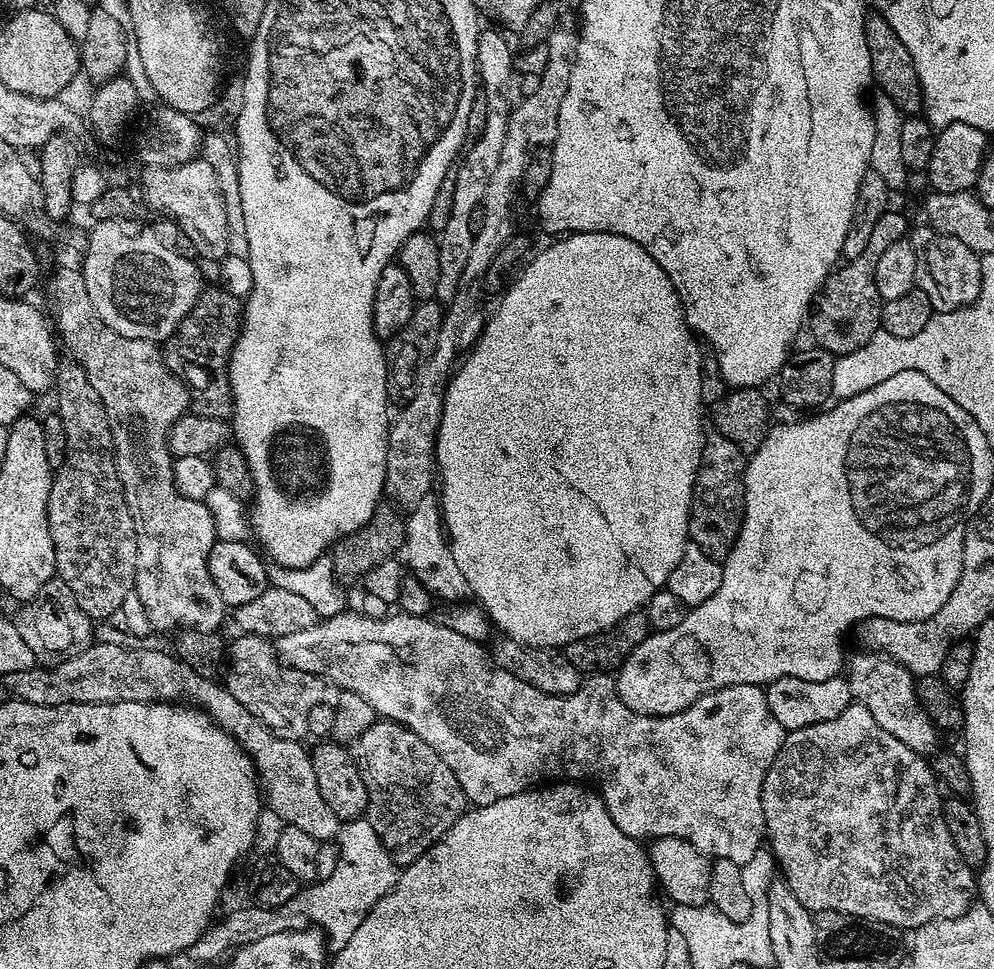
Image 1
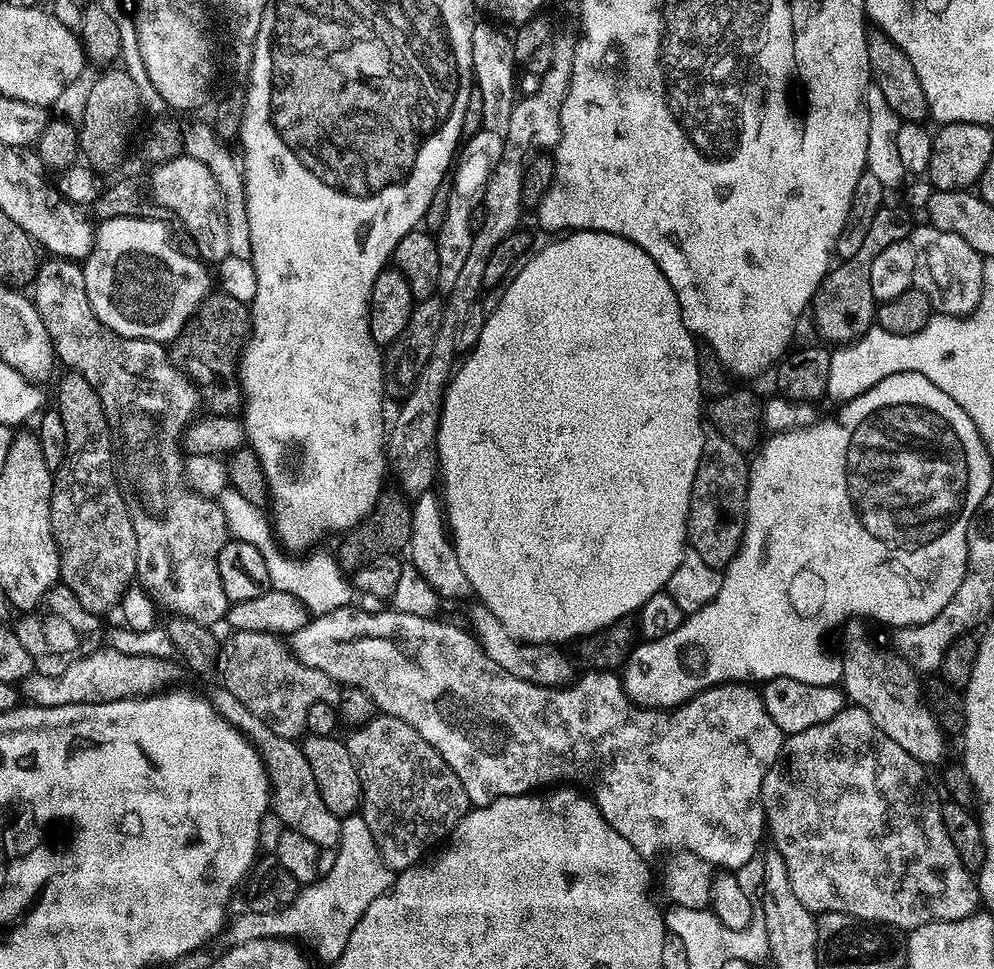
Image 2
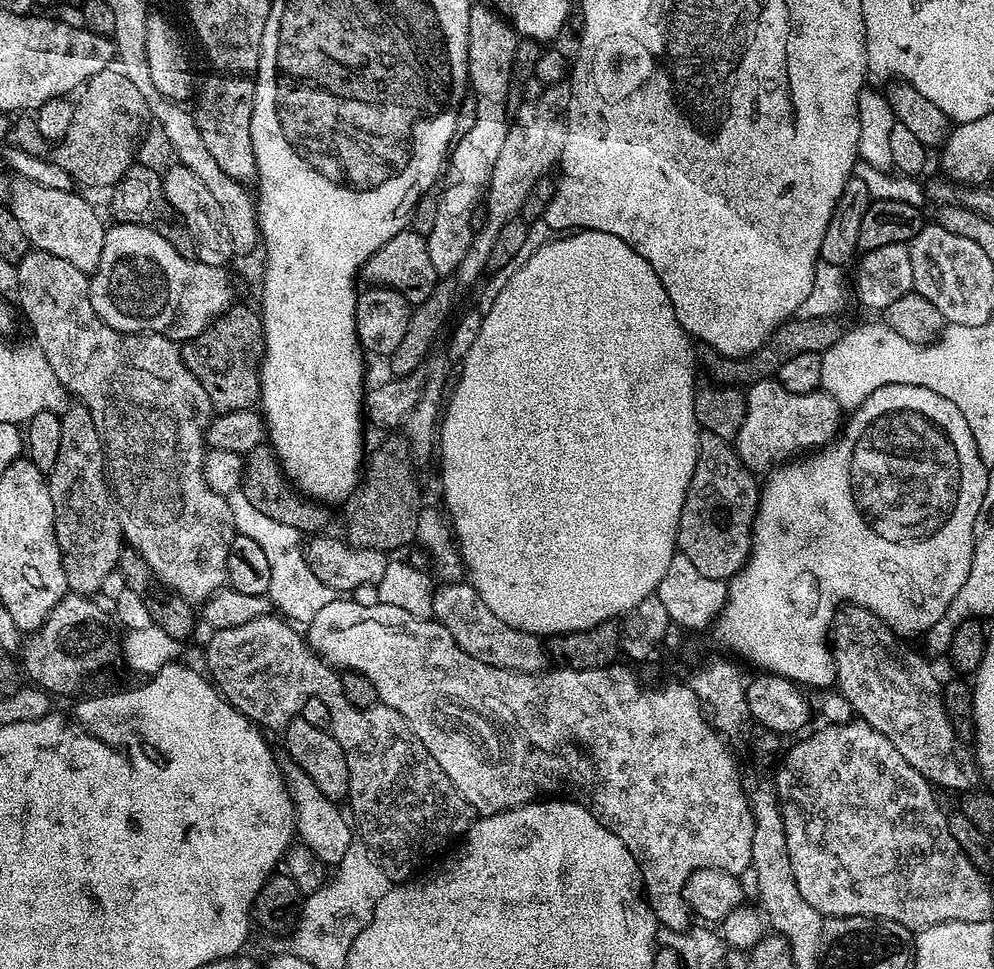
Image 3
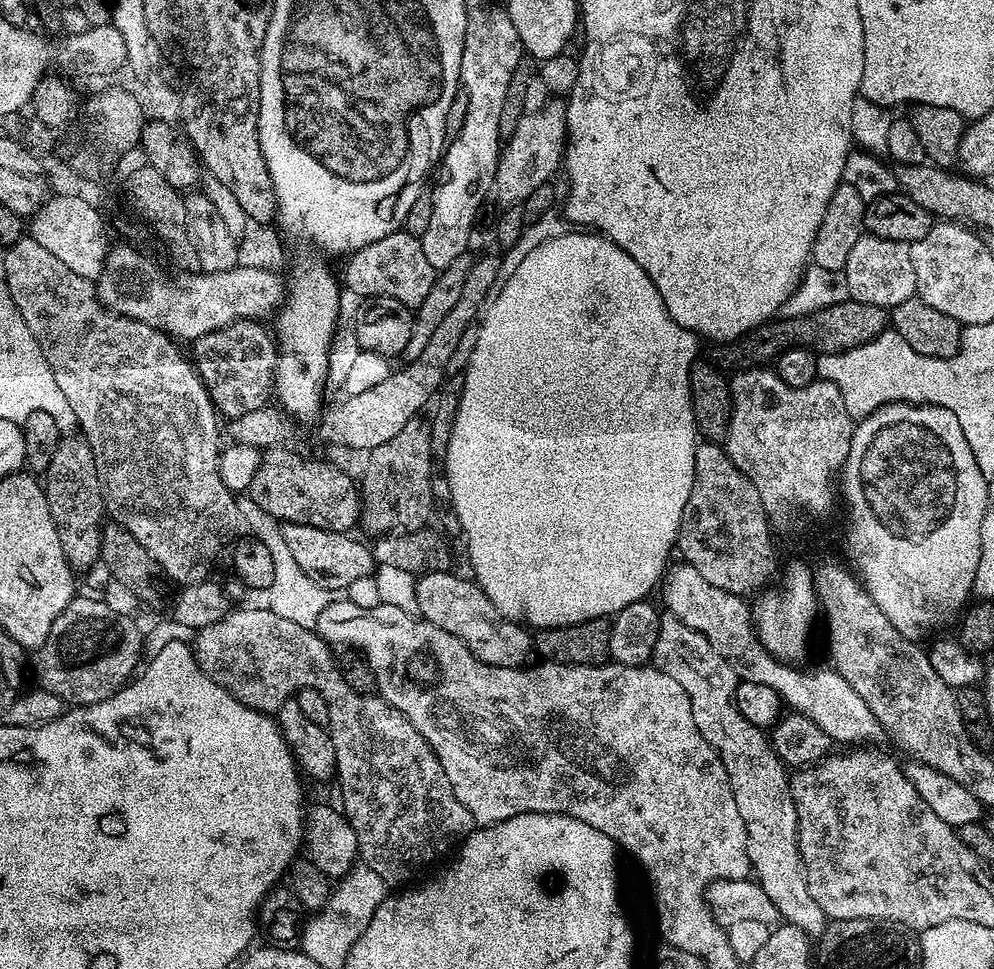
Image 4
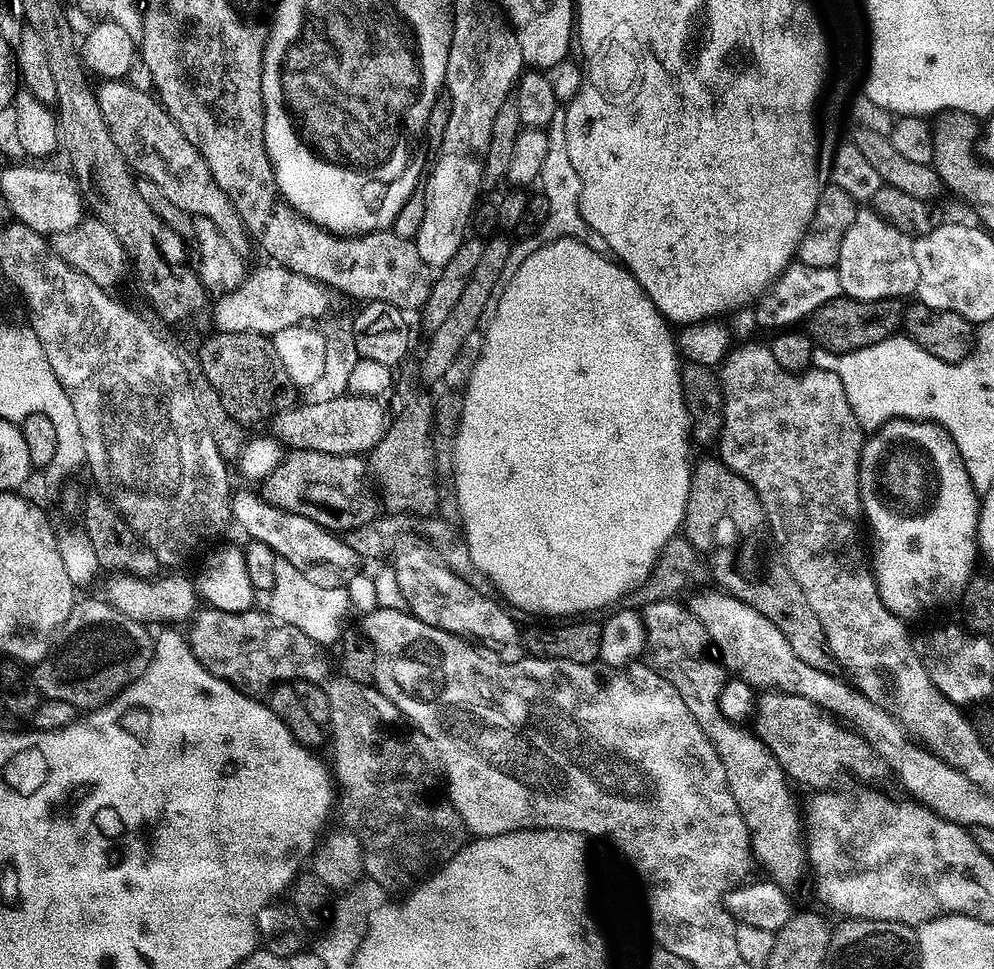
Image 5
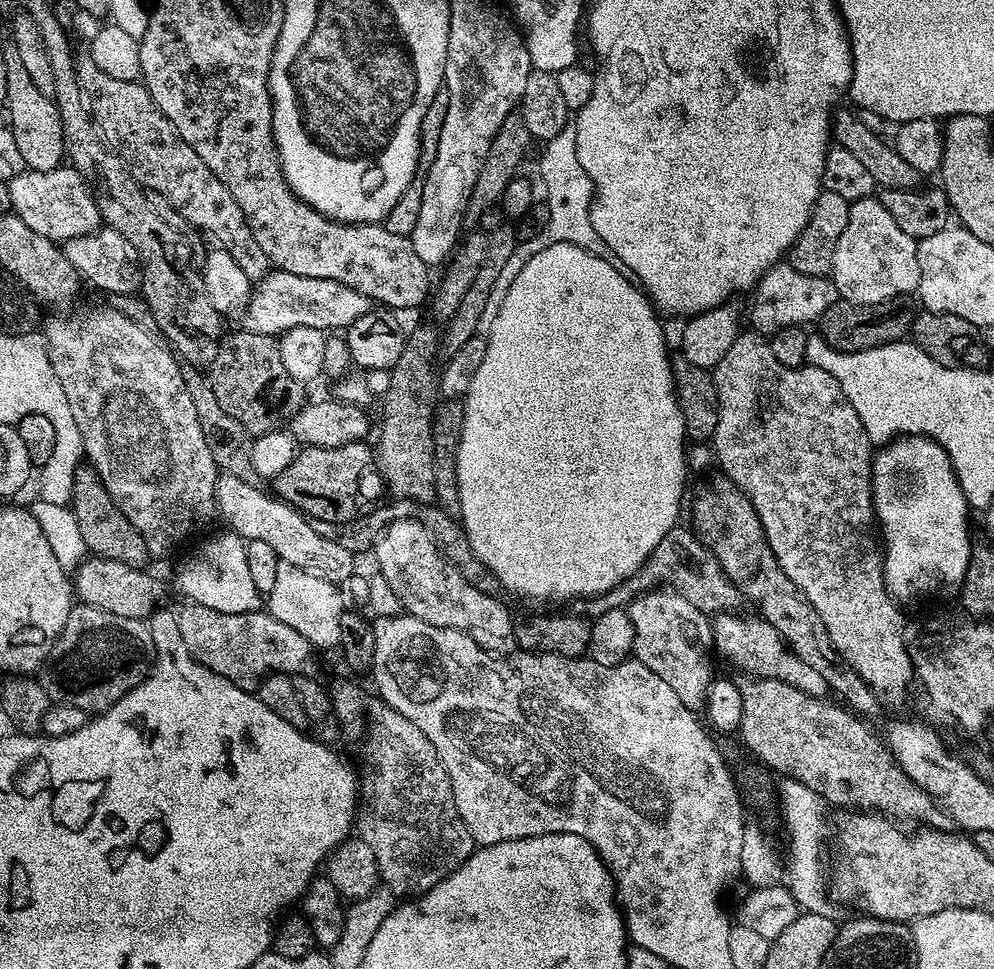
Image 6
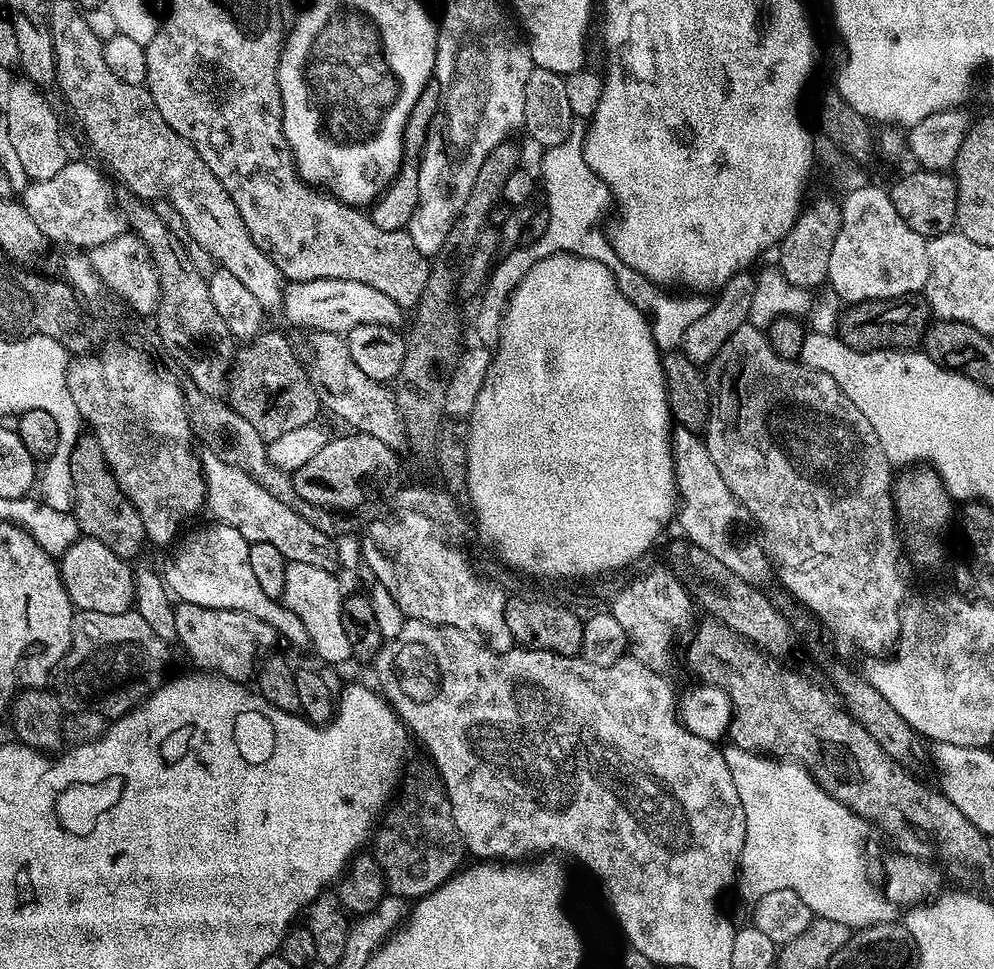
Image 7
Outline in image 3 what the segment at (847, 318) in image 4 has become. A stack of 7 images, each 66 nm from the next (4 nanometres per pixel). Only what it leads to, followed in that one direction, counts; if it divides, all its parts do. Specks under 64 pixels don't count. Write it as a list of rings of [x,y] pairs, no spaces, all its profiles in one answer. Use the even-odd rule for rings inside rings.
[[[835,315],[793,318],[779,324],[766,338],[760,348],[749,356],[727,356],[718,350],[707,346],[701,347],[698,352],[698,364],[701,369],[708,371],[707,379],[721,386],[751,386],[759,380],[775,377],[776,371],[786,362],[786,358],[794,358],[794,354],[810,354],[811,352],[824,353],[842,335],[842,327]]]

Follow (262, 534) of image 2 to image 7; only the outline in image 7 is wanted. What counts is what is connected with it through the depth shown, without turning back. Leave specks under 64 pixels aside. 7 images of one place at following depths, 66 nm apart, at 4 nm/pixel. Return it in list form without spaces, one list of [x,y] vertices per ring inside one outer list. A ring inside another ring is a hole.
[[[289,562],[282,603],[302,618],[310,648],[316,651],[317,658],[328,664],[340,664],[343,660],[351,661],[353,655],[350,638],[342,630],[342,591],[332,574],[329,569],[310,566],[310,562]]]

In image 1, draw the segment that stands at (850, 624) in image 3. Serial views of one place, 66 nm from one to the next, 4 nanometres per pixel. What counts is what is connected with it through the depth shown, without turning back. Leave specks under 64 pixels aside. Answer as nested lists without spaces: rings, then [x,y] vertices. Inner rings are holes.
[[[860,650],[853,660],[851,657],[847,661],[846,679],[852,691],[853,701],[866,706],[866,710],[870,710],[874,722],[878,722],[878,726],[882,726],[882,730],[894,734],[894,738],[898,738],[898,742],[910,746],[910,750],[914,750],[919,756],[927,757],[937,751],[938,729],[932,719],[922,710],[922,706],[916,698],[916,680],[911,672],[907,672],[890,656]]]

